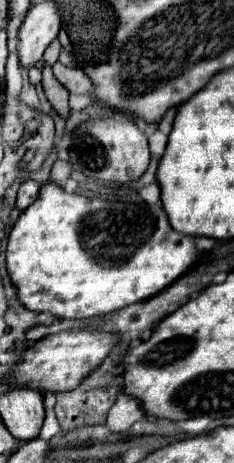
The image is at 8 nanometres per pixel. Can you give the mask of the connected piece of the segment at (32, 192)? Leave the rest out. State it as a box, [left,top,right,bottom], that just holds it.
[16,180,40,210]

